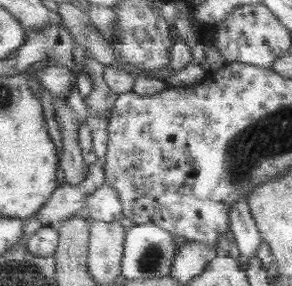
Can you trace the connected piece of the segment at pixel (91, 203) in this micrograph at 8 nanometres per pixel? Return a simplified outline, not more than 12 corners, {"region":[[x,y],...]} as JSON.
{"region":[[103,184],[86,201],[86,212],[107,224],[124,217],[118,191]]}

